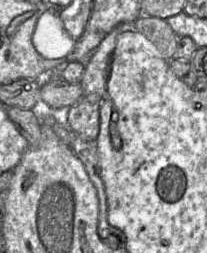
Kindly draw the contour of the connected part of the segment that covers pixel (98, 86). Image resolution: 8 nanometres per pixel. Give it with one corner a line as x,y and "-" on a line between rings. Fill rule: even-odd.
134,23
121,24
114,28
85,61
85,70
79,83
83,97
89,95
104,96
118,35
127,30
136,31

